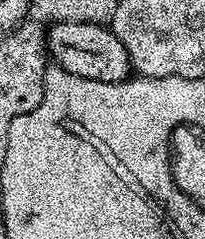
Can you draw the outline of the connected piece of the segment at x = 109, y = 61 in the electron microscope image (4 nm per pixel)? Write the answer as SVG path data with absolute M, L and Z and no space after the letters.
M58 21L54 26L49 26L46 48L53 64L72 75L100 83L127 80L132 73L128 51L124 51L124 43L116 39L114 30L102 25L94 21Z

